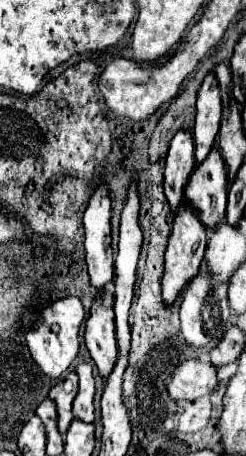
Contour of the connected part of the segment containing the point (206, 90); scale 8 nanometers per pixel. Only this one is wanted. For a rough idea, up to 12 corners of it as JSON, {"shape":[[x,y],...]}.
{"shape":[[215,73],[197,93],[195,157],[215,147],[221,95]]}

